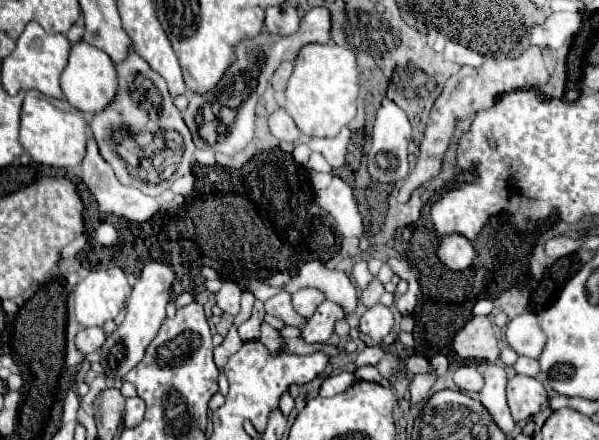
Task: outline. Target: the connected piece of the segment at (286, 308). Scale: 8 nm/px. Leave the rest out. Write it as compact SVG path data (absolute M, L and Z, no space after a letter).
M280 291L278 295L270 297L264 303L264 307L266 307L266 313L282 319L286 325L296 325L296 327L304 327L306 325L306 319L298 317L298 313L294 313L292 295L288 291Z

